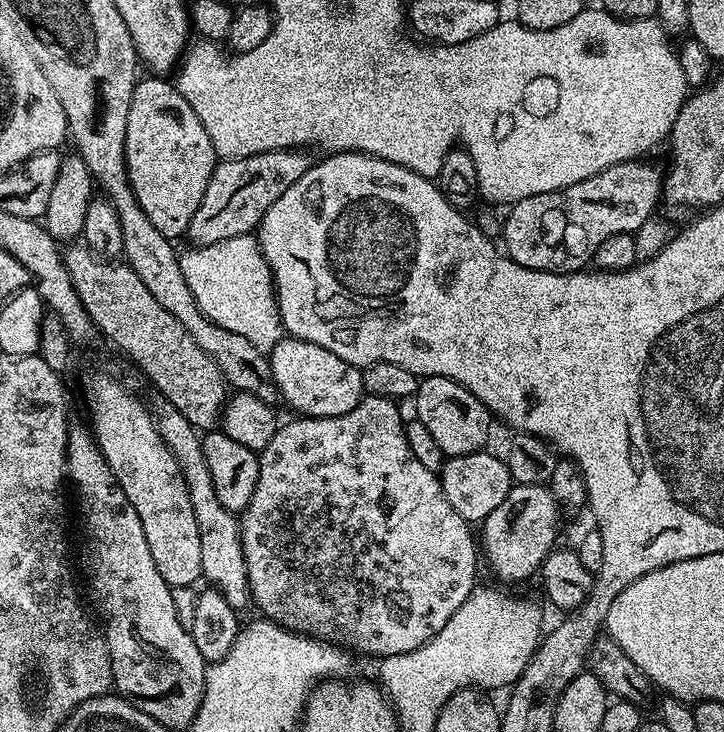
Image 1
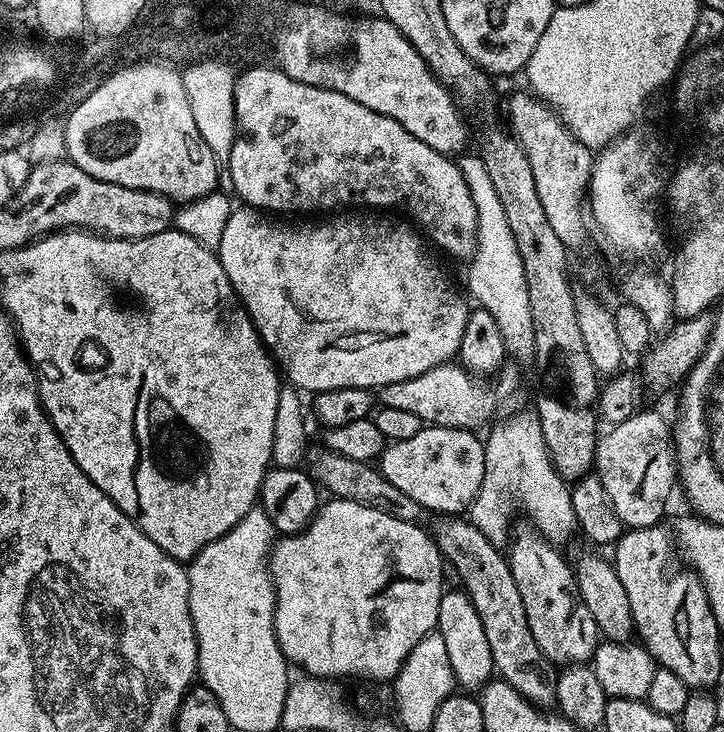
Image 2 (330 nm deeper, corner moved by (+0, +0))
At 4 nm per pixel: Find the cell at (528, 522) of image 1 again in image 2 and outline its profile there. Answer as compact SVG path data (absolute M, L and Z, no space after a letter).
M637 410L621 424L613 424L609 432L596 441L596 463L594 474L602 482L602 490L606 490L606 498L610 498L610 506L614 506L614 514L618 514L625 529L654 528L661 523L664 511L668 508L668 499L672 496L672 487L678 484L676 467L676 449L672 443L672 428L660 412L643 412Z

